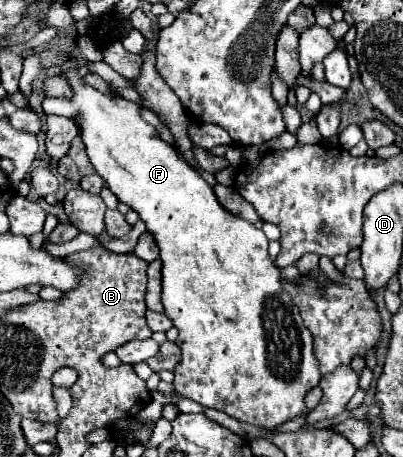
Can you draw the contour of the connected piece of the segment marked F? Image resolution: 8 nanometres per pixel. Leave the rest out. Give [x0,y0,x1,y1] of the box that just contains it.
[42,51,320,429]

